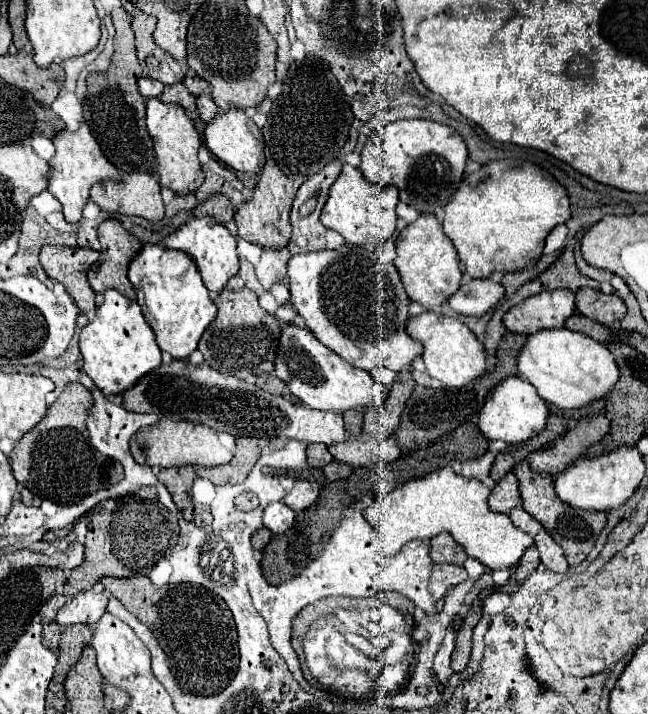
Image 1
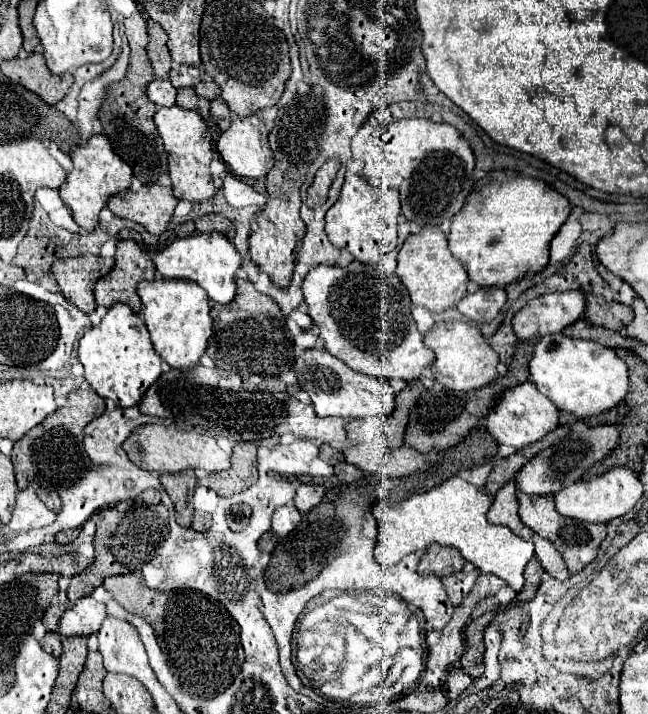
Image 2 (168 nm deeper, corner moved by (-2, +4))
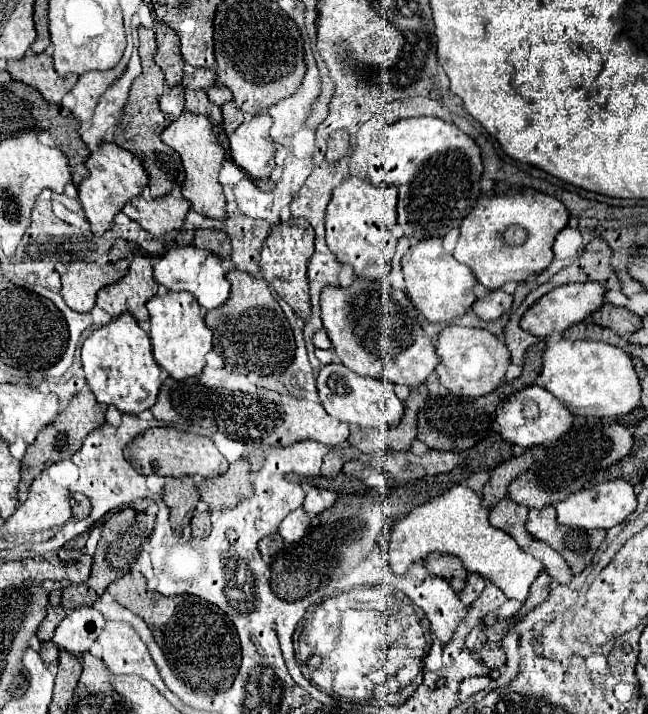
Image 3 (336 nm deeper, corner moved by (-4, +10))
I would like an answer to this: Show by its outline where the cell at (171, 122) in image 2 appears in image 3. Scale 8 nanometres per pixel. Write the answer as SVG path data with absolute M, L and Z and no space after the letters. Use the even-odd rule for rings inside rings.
M184 113L162 133L162 141L182 157L182 163L186 169L186 179L182 185L184 199L188 199L192 203L192 209L196 213L224 221L228 217L226 199L222 193L222 185L218 183L218 171L224 161L224 149L220 147L216 135L212 133L210 121L206 121L204 115Z

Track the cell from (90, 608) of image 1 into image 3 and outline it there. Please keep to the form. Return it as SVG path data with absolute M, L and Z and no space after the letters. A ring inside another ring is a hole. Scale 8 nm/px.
M78 607L62 619L52 637L52 643L60 651L68 651L74 657L82 657L102 633L104 623L106 621L102 613L94 611L92 607Z

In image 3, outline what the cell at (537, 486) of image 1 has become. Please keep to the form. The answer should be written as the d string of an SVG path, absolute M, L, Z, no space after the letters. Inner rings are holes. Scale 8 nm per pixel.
M546 507L542 511L530 509L526 529L534 539L548 543L554 551L558 551L572 569L572 575L578 575L586 565L590 565L596 549L604 541L606 531L584 531L560 525L556 521L556 509Z

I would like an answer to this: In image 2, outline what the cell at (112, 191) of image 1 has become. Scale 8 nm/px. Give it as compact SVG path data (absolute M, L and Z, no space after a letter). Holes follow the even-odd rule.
M148 183L138 191L128 189L120 195L112 195L112 199L108 199L108 209L116 217L136 221L152 235L160 235L166 231L176 203L178 199L172 195L170 187Z

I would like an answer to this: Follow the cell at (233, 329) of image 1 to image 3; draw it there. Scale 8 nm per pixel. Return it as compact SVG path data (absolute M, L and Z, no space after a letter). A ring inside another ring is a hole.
M232 269L226 273L230 281L230 297L218 309L206 313L206 325L214 333L214 351L224 359L226 367L240 375L280 375L294 361L294 335L292 329L274 301L266 281L258 281L246 271Z

